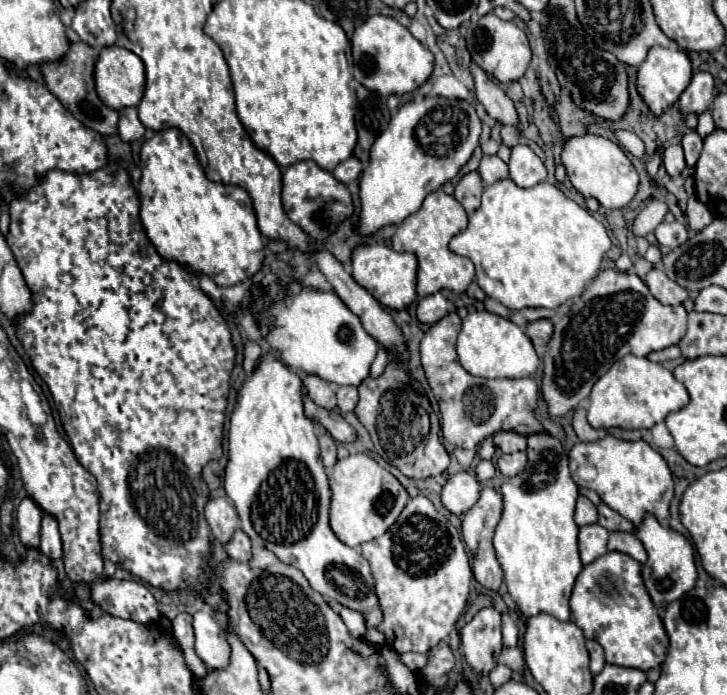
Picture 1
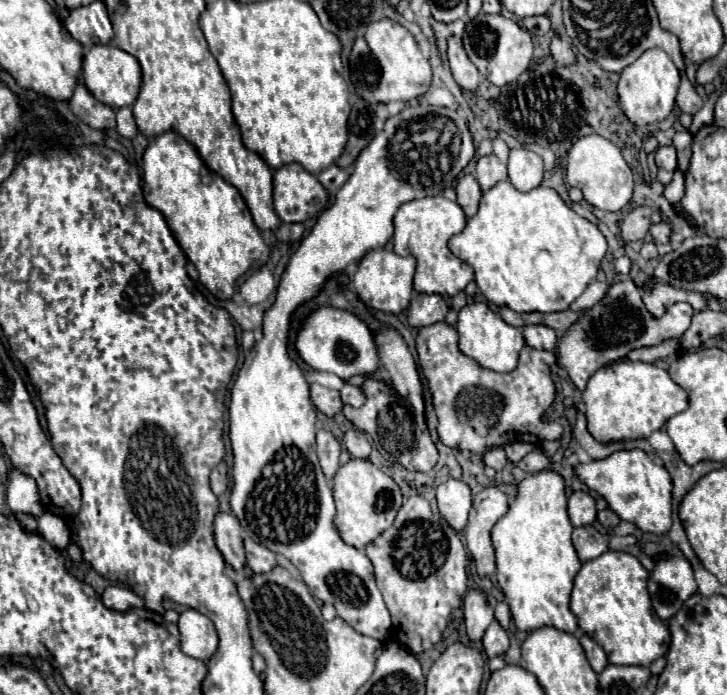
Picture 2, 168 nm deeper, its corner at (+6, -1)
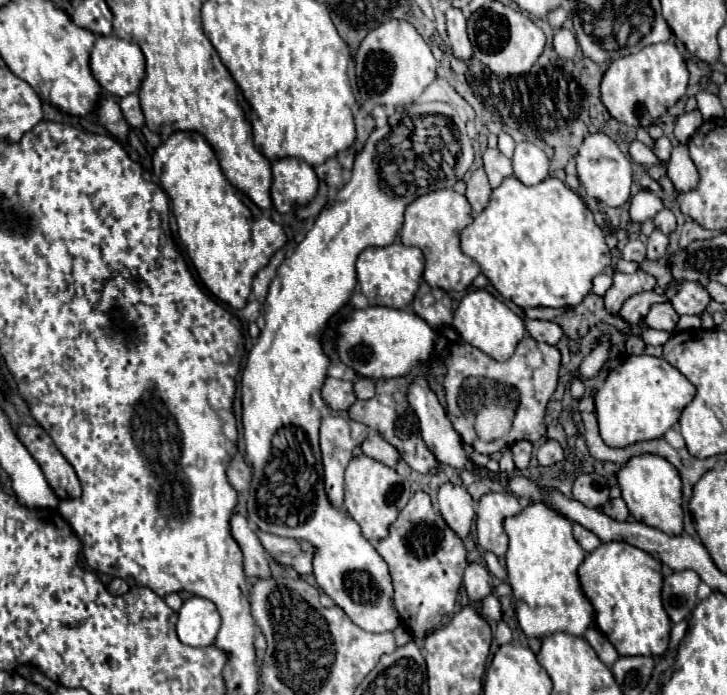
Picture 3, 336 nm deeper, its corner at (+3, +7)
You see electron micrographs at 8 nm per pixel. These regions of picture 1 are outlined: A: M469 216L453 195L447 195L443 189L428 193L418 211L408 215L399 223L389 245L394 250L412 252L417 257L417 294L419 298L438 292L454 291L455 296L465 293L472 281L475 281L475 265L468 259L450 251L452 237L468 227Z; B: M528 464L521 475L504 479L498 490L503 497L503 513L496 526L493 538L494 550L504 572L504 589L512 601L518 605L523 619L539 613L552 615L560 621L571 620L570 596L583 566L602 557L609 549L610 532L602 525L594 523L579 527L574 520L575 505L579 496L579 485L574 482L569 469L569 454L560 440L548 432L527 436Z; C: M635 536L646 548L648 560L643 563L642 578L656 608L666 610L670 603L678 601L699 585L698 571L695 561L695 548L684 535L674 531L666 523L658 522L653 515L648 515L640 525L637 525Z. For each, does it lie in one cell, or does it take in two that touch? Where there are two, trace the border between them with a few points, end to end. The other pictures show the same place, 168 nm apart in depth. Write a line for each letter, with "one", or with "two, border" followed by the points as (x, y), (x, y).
A: one
B: two, border (579, 527), (577, 549), (580, 562), (583, 565)
C: one

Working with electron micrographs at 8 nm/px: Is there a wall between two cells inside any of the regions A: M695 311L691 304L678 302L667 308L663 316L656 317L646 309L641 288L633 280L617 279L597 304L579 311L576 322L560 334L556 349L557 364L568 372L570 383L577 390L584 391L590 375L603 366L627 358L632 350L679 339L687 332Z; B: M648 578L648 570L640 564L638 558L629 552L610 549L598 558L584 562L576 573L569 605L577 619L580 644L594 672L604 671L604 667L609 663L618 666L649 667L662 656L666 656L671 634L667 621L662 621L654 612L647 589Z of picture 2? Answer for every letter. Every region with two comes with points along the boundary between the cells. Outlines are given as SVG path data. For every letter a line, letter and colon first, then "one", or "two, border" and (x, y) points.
A: one
B: two, border (580, 633), (587, 633), (601, 647), (608, 663)

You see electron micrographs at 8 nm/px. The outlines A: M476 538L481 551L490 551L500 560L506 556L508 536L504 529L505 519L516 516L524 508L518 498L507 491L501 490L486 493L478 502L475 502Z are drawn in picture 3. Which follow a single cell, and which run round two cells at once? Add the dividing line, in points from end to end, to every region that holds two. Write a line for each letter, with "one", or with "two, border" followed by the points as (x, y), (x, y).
A: one

